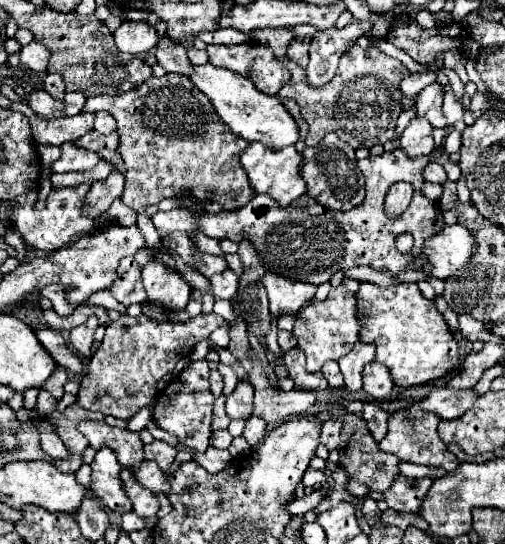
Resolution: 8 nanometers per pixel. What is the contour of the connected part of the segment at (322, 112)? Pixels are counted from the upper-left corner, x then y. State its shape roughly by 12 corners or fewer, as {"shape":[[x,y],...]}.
{"shape":[[374,46],[340,58],[320,90],[291,60],[278,98],[298,102],[306,146],[326,132],[354,148],[396,136],[398,82]]}

